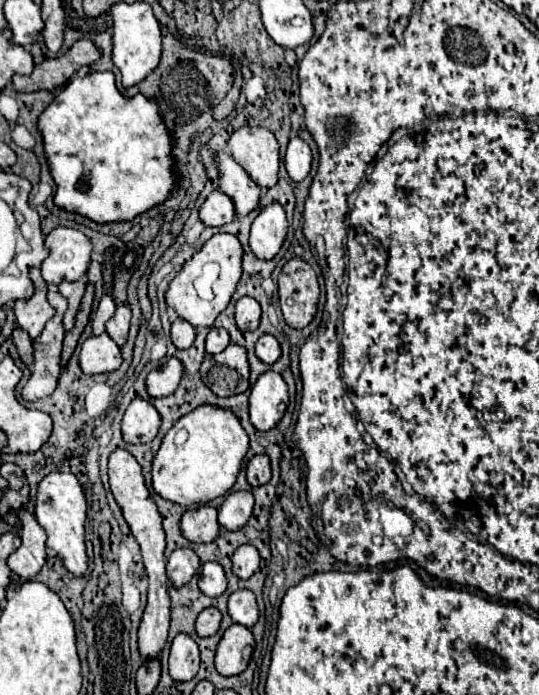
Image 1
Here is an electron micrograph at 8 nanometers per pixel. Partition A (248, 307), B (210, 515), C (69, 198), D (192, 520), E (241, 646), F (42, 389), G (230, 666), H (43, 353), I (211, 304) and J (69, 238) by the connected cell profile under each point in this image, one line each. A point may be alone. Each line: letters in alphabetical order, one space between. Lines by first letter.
A
B D
C
E G
F H
I
J

